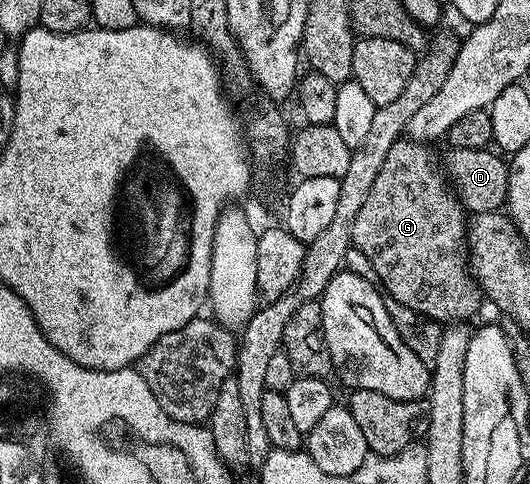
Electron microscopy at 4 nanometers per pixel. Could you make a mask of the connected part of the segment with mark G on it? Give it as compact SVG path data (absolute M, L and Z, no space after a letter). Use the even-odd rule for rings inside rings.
M402 137L398 141L394 141L394 145L390 145L390 153L386 153L386 161L382 161L382 169L378 169L378 177L374 177L374 185L370 185L370 193L366 193L366 201L362 201L362 207L358 209L358 213L352 222L351 246L358 248L362 253L366 253L370 265L374 265L376 279L379 286L386 292L387 298L398 301L418 317L424 318L425 315L426 318L433 319L436 323L452 323L455 319L470 318L479 309L480 303L485 302L485 297L470 266L470 256L468 254L469 216L466 214L464 204L460 202L460 197L456 194L453 184L446 174L445 164L443 167L440 164L439 157L428 147L431 146L427 142L411 137Z

